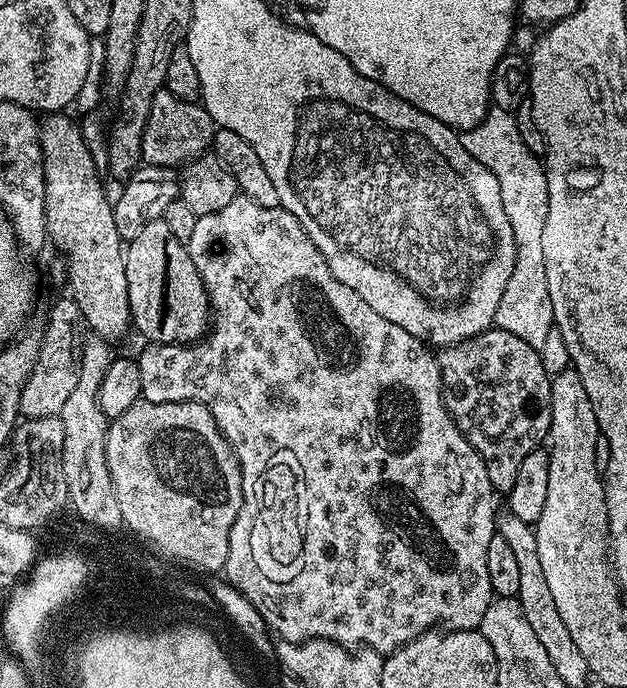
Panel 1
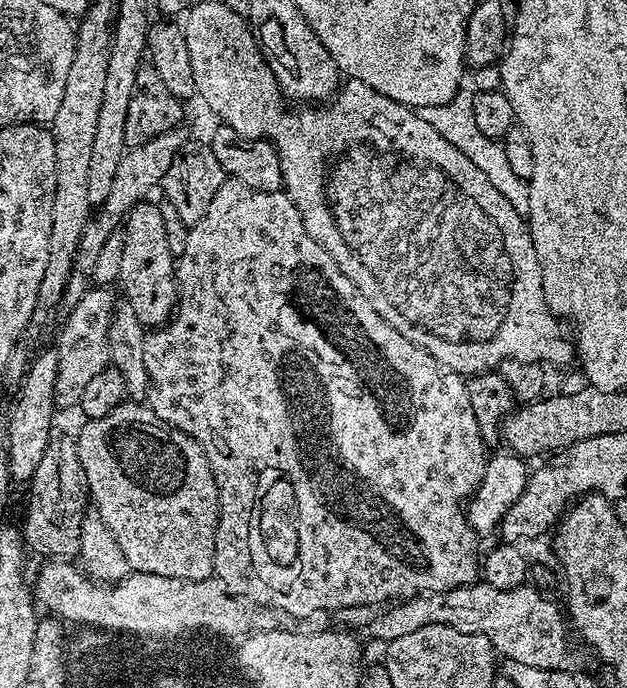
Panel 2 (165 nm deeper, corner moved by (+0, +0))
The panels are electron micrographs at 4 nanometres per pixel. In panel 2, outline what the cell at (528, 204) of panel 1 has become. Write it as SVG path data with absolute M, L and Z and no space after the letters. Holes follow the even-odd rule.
M461 90L453 100L442 106L426 106L419 109L420 117L430 122L430 126L434 126L434 130L438 130L438 134L442 134L446 142L450 142L450 146L458 146L458 150L462 150L462 154L466 154L466 158L470 158L470 162L474 162L474 166L478 166L478 170L482 170L482 174L486 174L486 178L494 182L496 189L506 198L506 202L510 202L510 206L514 206L514 210L522 214L527 213L530 206L528 181L514 174L510 158L506 158L503 143L490 139L486 134L482 134L482 130L478 130L478 125L474 122L475 101L475 95L471 91L468 93L467 90Z

